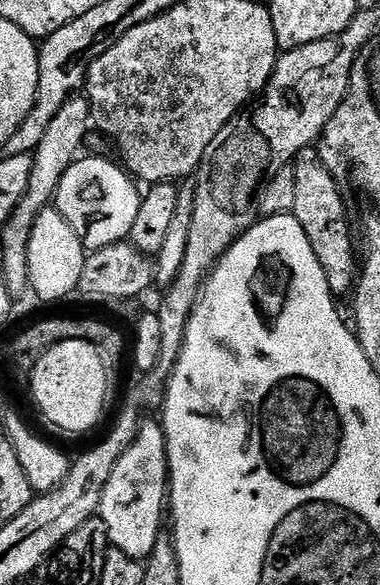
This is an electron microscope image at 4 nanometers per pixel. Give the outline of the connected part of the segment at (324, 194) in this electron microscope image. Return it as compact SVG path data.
M314 146L300 150L292 167L296 174L296 206L292 215L300 222L300 226L304 226L308 242L312 242L312 250L316 250L316 262L324 266L330 291L338 298L349 297L358 282L360 260L354 257L354 236L350 233L346 200L338 189L339 177L322 160L321 151Z

